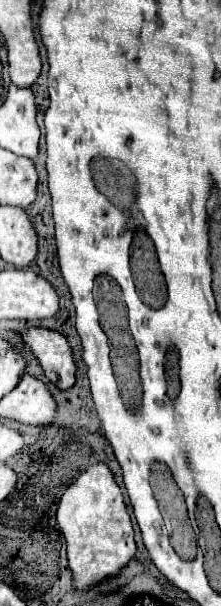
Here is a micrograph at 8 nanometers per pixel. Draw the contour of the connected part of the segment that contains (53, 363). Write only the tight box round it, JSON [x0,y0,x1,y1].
[23,328,75,390]

